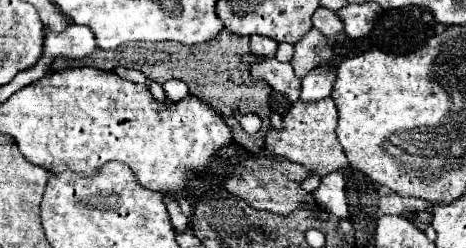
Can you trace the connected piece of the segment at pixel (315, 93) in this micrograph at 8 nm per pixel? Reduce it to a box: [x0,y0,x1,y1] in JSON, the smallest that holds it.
[302,66,334,100]

